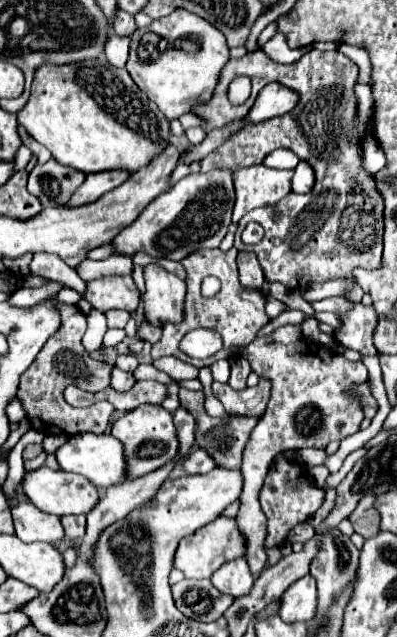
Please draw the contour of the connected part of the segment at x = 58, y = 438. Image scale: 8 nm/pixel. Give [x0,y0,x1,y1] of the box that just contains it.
[43,435,67,453]

